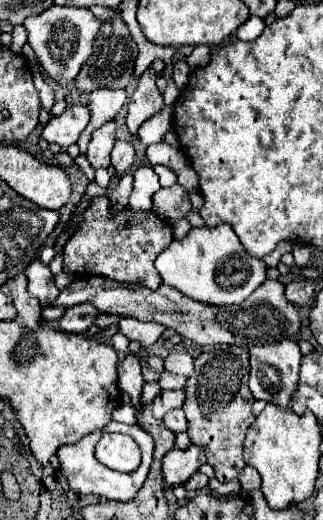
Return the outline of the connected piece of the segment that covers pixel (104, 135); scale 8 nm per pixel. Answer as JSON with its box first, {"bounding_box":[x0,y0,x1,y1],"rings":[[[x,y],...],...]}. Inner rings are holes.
{"bounding_box":[87,120,117,168],"rings":[[[111,120],[93,132],[89,148],[87,148],[87,160],[93,164],[93,168],[95,166],[107,168],[111,164],[109,154],[111,154],[113,142],[115,142],[115,130],[117,130],[117,122]]]}

